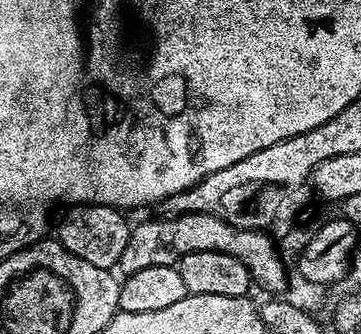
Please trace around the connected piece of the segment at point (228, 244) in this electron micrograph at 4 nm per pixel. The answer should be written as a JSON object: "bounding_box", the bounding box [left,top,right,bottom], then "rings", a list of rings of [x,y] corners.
{"bounding_box":[117,213,287,293],"rings":[[[192,213],[191,215],[171,215],[146,219],[143,223],[134,223],[130,229],[128,246],[124,248],[117,265],[123,276],[132,275],[142,269],[153,267],[172,267],[179,263],[188,253],[228,253],[236,257],[248,269],[251,280],[258,283],[266,293],[282,293],[286,287],[287,264],[279,254],[279,244],[269,239],[265,230],[249,231],[236,225],[228,225],[220,217],[212,217],[208,213]]]}

